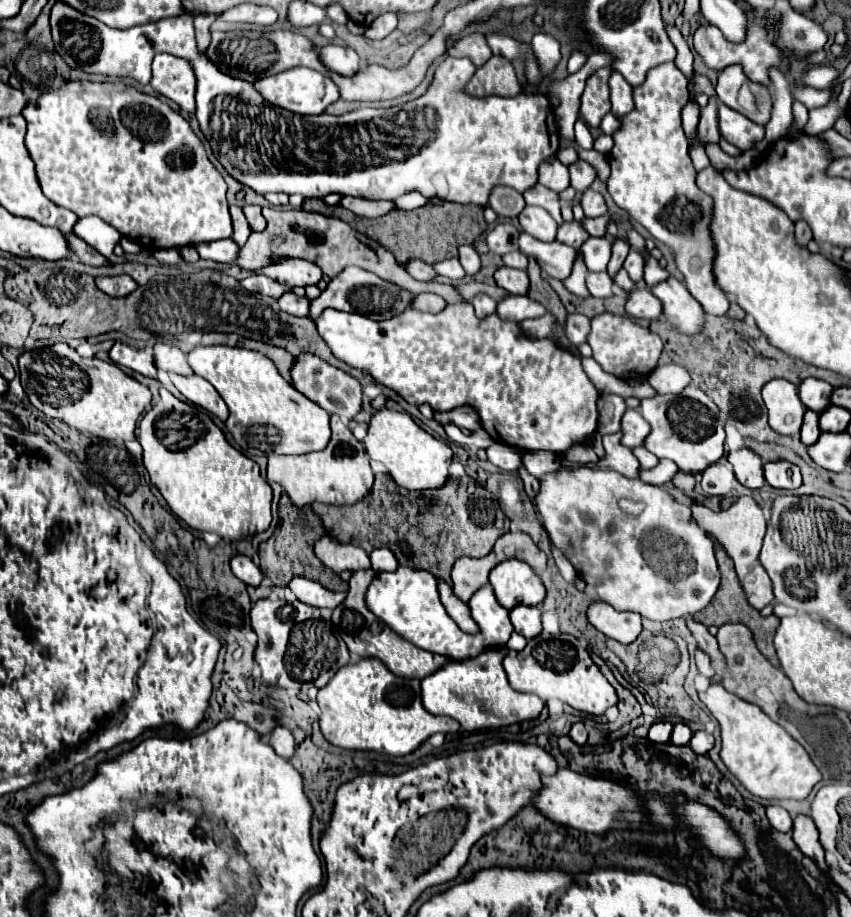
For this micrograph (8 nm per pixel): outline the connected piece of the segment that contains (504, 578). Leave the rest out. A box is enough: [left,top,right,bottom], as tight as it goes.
[490,560,546,610]

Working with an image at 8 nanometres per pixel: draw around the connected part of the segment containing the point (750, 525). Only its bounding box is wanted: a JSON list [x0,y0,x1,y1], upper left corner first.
[691,496,774,610]

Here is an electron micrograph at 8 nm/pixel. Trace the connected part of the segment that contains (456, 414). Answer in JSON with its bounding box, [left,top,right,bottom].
[434,406,480,432]

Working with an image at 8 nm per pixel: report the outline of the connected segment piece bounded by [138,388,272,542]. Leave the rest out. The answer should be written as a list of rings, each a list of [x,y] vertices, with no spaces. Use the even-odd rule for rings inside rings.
[[[160,388],[160,402],[144,414],[140,422],[138,442],[142,444],[144,466],[150,474],[152,484],[160,490],[170,510],[184,520],[192,530],[214,532],[226,542],[236,542],[244,536],[252,536],[268,530],[270,526],[270,502],[272,490],[268,482],[260,476],[258,466],[234,450],[222,430],[212,422],[210,414],[190,402],[182,402],[172,396],[166,388]]]

